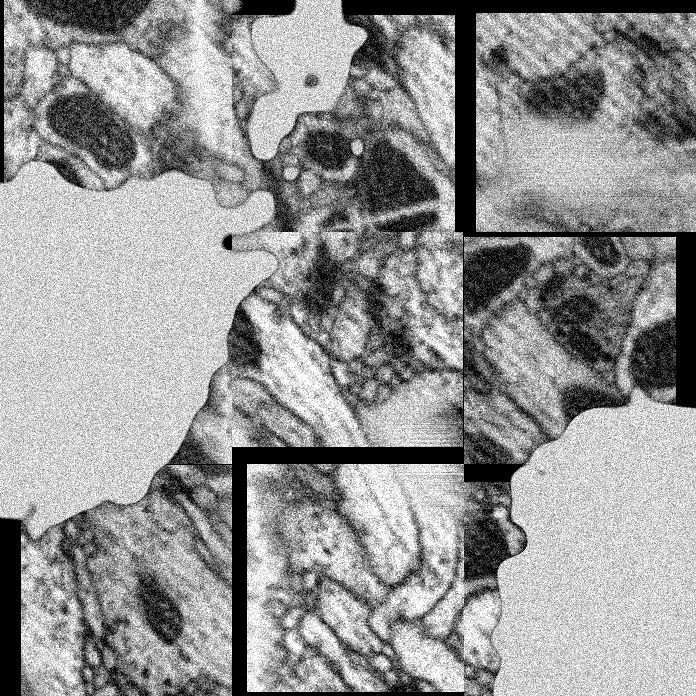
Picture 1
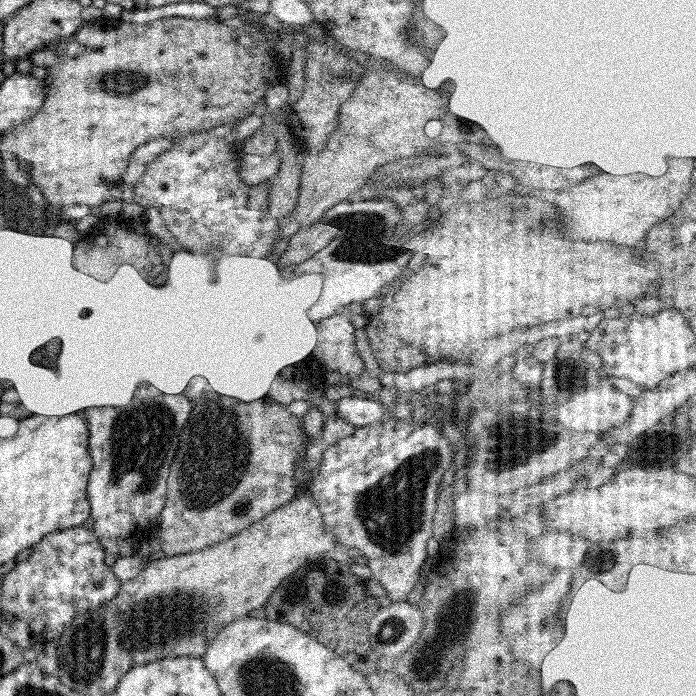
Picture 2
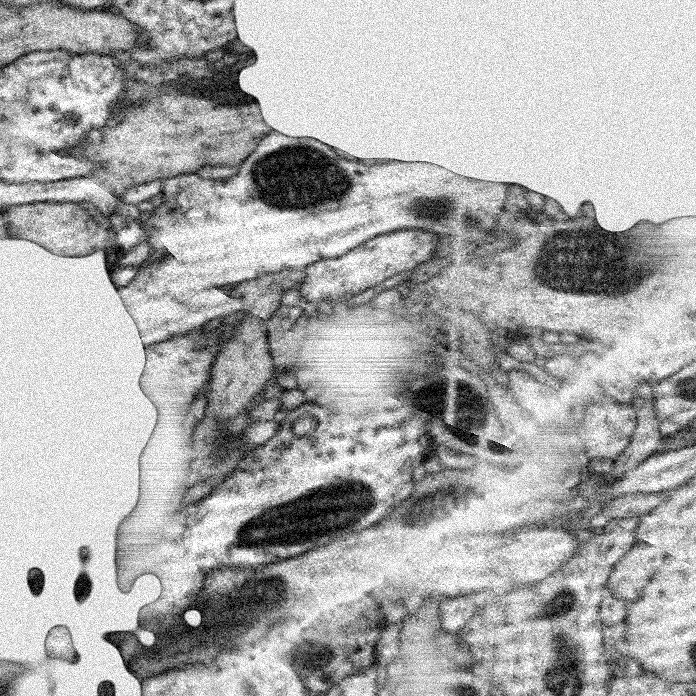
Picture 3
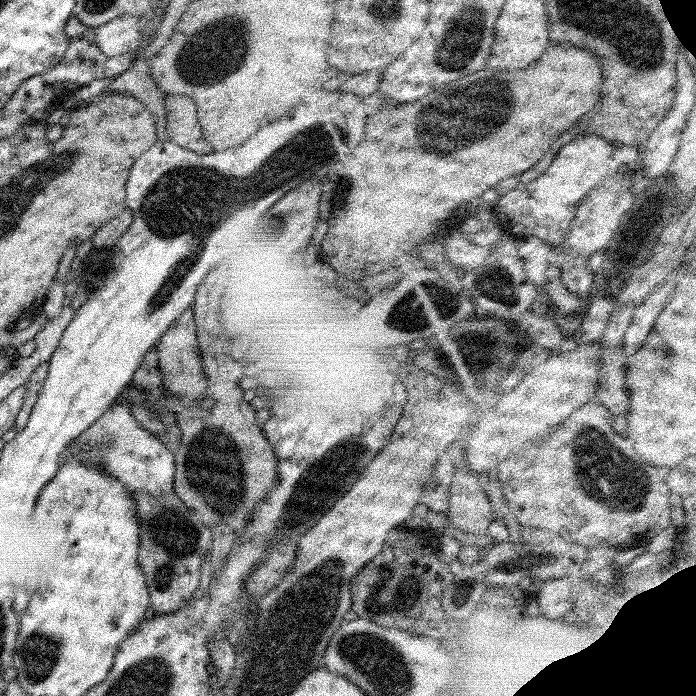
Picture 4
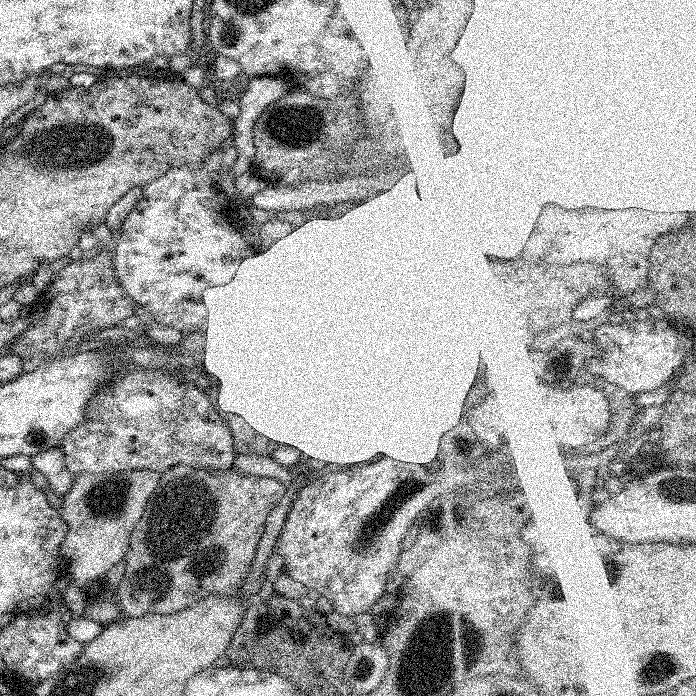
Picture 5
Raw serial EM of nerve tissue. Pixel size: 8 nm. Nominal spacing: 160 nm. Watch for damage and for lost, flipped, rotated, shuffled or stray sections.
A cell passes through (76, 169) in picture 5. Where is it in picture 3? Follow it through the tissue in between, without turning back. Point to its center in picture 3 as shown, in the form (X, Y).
(172, 119)

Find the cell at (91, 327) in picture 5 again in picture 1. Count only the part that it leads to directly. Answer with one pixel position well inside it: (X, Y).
(340, 608)

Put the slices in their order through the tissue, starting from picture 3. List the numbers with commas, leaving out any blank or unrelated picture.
3, 4, 1, 2, 5

